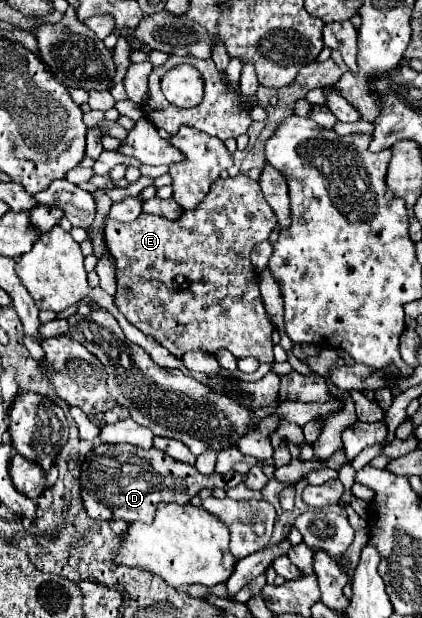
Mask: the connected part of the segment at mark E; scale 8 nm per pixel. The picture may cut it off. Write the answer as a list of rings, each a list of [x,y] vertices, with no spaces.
[[[247,175],[217,179],[207,197],[193,211],[183,211],[179,221],[147,213],[141,213],[131,223],[109,219],[103,235],[105,247],[115,259],[115,305],[119,313],[139,331],[155,337],[175,357],[181,357],[187,351],[215,353],[227,349],[237,359],[255,357],[259,363],[271,363],[273,323],[263,309],[259,281],[249,253],[259,241],[269,239],[275,223],[275,213],[265,203],[259,183]]]

